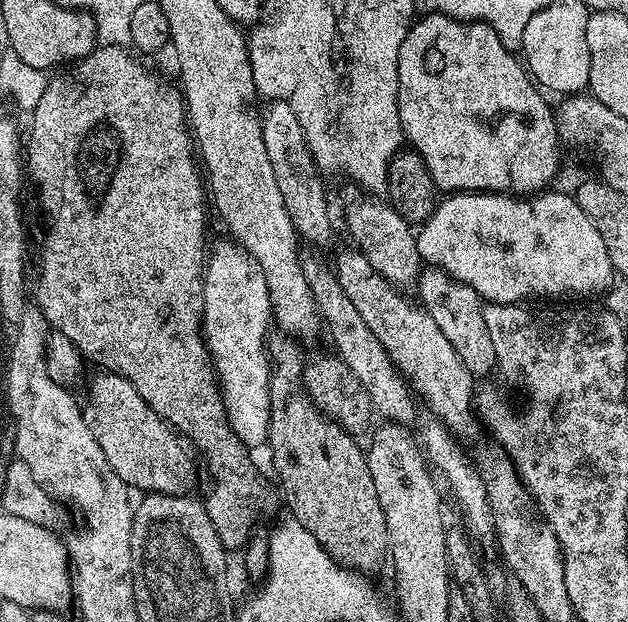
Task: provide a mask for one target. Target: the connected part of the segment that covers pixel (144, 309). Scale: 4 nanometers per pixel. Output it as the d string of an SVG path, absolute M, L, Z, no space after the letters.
M97 45L97 46L95 46L95 48L94 48L94 49L93 49L93 51L92 51L92 52L90 52L90 54L89 54L89 55L88 55L88 56L86 56L86 57L85 57L85 58L82 58L82 59L78 59L78 60L77 60L77 61L76 61L76 62L74 62L74 63L73 63L73 64L72 64L72 66L70 66L70 67L69 67L69 68L71 68L71 69L70 69L70 71L65 71L65 72L63 72L63 73L62 73L62 75L57 75L57 76L55 76L55 77L54 77L54 79L53 79L53 80L51 80L51 81L50 81L50 80L48 80L48 82L46 82L46 83L45 83L45 88L44 88L44 89L43 89L43 93L42 93L42 94L41 94L41 95L39 95L39 96L36 96L36 99L35 99L35 102L34 102L34 103L37 103L37 104L35 104L35 105L34 105L34 107L33 107L33 128L31 128L31 129L30 129L30 131L29 131L29 139L28 139L28 135L27 135L27 175L28 175L28 178L29 178L29 179L30 179L30 180L31 180L31 178L33 178L33 183L34 183L34 185L35 185L35 186L37 186L37 199L38 199L38 201L39 201L39 202L41 202L41 211L42 211L42 213L43 213L43 214L45 214L45 232L43 232L43 233L42 233L42 235L41 235L41 239L42 239L42 243L41 243L41 252L39 252L39 253L38 253L38 255L37 255L37 284L35 284L35 285L34 285L34 287L33 287L33 289L32 289L32 287L31 287L31 299L32 299L32 302L33 302L33 299L34 299L34 301L35 301L35 302L37 302L37 303L34 303L34 304L35 304L35 307L36 307L36 310L38 310L38 311L40 311L40 312L41 312L41 315L42 315L42 316L44 316L44 318L45 318L45 321L46 321L46 323L48 323L48 324L49 324L49 326L50 326L50 328L52 328L52 330L55 330L55 331L58 331L58 332L59 332L59 333L63 333L63 337L67 337L67 341L71 341L71 345L75 345L75 349L76 349L76 350L77 350L77 351L78 351L78 353L80 353L80 354L81 354L81 357L82 357L82 360L85 360L85 361L88 361L88 362L89 362L89 359L90 359L90 361L91 361L91 362L93 362L93 363L98 363L98 365L99 365L99 366L101 366L101 367L98 367L98 368L101 368L101 369L104 369L104 370L105 370L105 371L106 371L106 372L109 372L109 373L112 373L112 374L114 374L114 375L122 375L122 377L124 377L124 378L125 378L125 379L126 379L126 380L127 380L127 381L131 381L131 385L135 385L135 389L136 389L136 390L137 390L137 392L138 392L138 393L139 393L139 397L143 397L143 401L147 401L147 405L151 405L151 409L155 409L155 413L156 413L156 414L157 414L157 415L159 415L159 416L161 416L161 418L162 418L162 419L164 419L164 420L165 420L165 422L166 422L166 423L168 423L168 424L169 424L169 426L170 426L170 427L172 427L172 428L173 428L173 430L174 430L174 431L176 431L176 432L177 432L177 434L178 434L178 435L180 435L180 436L182 436L182 437L184 437L184 438L185 438L185 439L186 439L186 440L188 440L188 442L189 442L189 443L190 443L190 444L192 444L192 446L193 446L193 447L194 447L194 448L195 448L195 451L196 451L196 447L195 447L195 446L197 446L197 451L198 451L198 453L199 453L199 454L201 454L201 459L202 459L202 461L203 461L203 462L205 462L205 467L206 467L206 469L207 469L207 470L209 470L209 479L210 479L210 481L211 481L211 482L213 482L213 484L211 484L211 485L210 485L210 487L209 487L209 492L207 492L207 493L206 493L206 495L203 495L203 502L204 502L204 505L205 505L205 508L206 508L206 509L207 509L207 517L211 517L211 525L215 525L215 533L219 533L219 541L220 541L220 542L221 542L221 543L222 543L222 544L223 544L223 545L224 545L224 546L225 546L225 547L226 547L226 548L227 548L227 549L233 549L233 547L238 547L238 549L241 549L241 548L244 548L244 547L245 547L245 546L246 546L246 540L247 540L247 536L248 536L248 534L249 534L249 532L250 532L250 531L251 531L251 530L252 530L252 528L253 528L253 526L254 526L254 524L256 524L256 523L257 523L257 522L258 522L258 521L261 521L261 520L264 520L264 519L265 519L265 518L263 518L263 517L264 517L264 515L269 515L269 514L271 514L271 513L272 513L272 511L273 511L273 510L275 510L275 509L276 509L276 507L277 507L277 503L276 503L276 501L275 501L275 500L273 500L273 499L272 499L272 497L271 497L271 496L269 496L269 495L268 495L268 493L267 493L267 492L265 492L265 491L264 491L264 489L263 489L263 488L261 488L261 487L260 487L260 483L261 483L261 479L260 479L260 477L259 477L259 476L257 476L257 471L256 471L256 469L255 469L255 468L253 468L253 463L252 463L252 461L251 461L251 460L249 460L249 451L250 451L250 448L249 448L249 447L248 447L248 446L246 446L246 444L244 444L244 443L241 443L241 442L240 442L240 441L239 441L239 437L238 437L238 436L237 436L237 435L236 435L236 434L235 434L235 432L233 432L233 431L232 431L232 429L231 429L231 428L230 428L230 427L229 427L229 419L228 419L228 418L227 418L227 416L226 416L226 415L225 415L225 403L224 403L224 401L223 401L223 400L221 400L221 392L220 392L220 390L219 390L219 384L218 384L218 382L217 382L217 380L216 380L216 378L215 378L215 372L214 372L214 370L213 370L213 368L212 368L212 364L211 364L211 360L210 360L210 357L209 357L209 348L208 348L208 347L206 347L206 345L205 345L205 337L204 337L204 334L203 334L203 320L204 320L204 318L205 318L205 314L204 314L204 313L203 313L203 285L204 285L204 284L205 284L205 260L206 260L206 258L207 258L207 243L206 243L206 247L205 247L205 207L206 207L206 211L207 211L207 187L206 187L206 184L205 184L205 183L204 183L204 182L203 182L203 171L202 171L202 168L201 168L201 167L200 167L200 166L199 166L199 163L198 163L198 160L197 160L197 159L196 159L196 158L195 158L195 143L194 143L194 140L193 140L193 139L192 139L192 138L191 138L191 128L190 128L190 126L189 126L189 124L188 124L188 122L187 122L187 112L186 112L186 110L185 110L185 100L184 100L184 98L183 98L183 96L182 96L182 94L181 94L181 92L180 92L180 90L178 90L178 88L177 88L177 87L176 87L176 86L174 86L174 84L173 84L173 87L172 87L172 85L171 85L171 84L169 84L169 83L168 83L168 81L167 81L167 80L165 80L165 79L164 79L164 77L163 77L163 76L161 76L161 75L156 75L156 73L155 73L155 72L153 72L153 71L152 71L152 69L151 69L151 68L149 68L149 67L144 67L144 65L143 65L143 64L141 64L141 63L140 63L140 61L141 61L141 62L142 62L142 60L141 60L141 59L140 59L140 58L138 58L138 56L137 56L137 55L136 55L136 54L133 54L133 53L130 53L130 52L129 52L129 51L128 51L128 50L126 50L126 48L123 48L123 47L108 47L108 46L102 46L102 45Z

